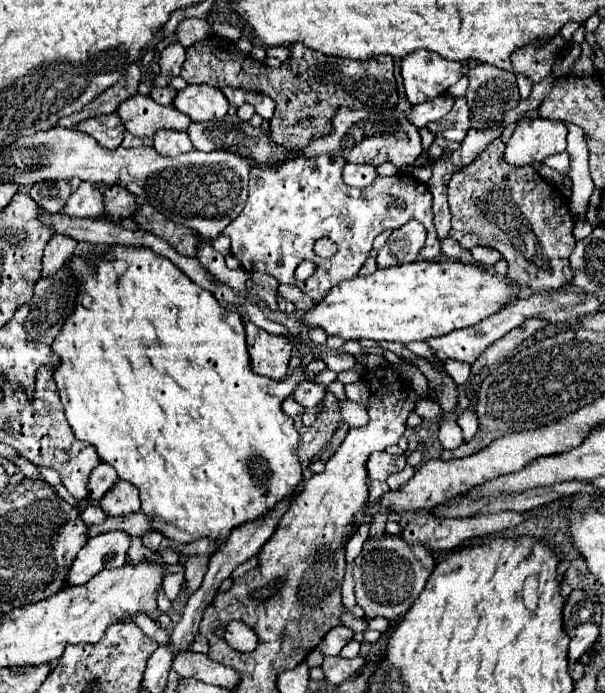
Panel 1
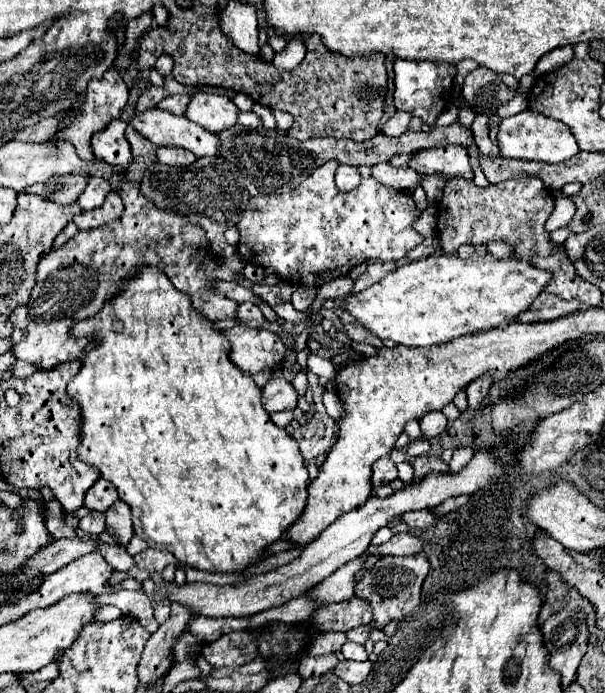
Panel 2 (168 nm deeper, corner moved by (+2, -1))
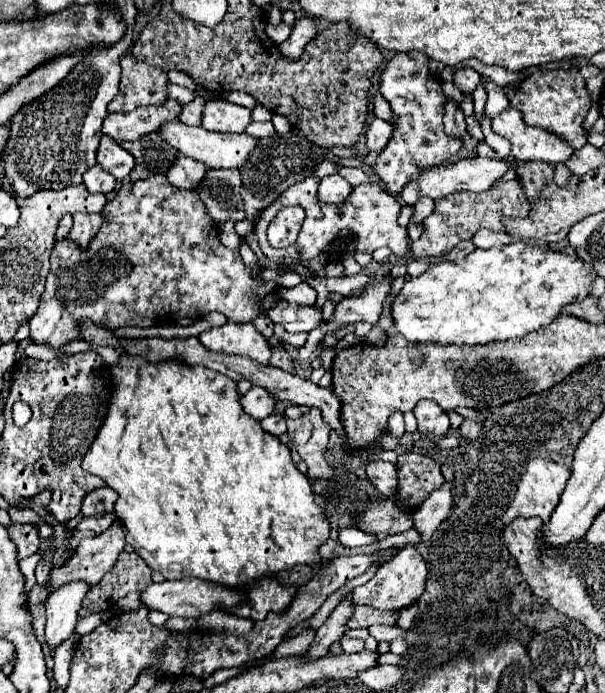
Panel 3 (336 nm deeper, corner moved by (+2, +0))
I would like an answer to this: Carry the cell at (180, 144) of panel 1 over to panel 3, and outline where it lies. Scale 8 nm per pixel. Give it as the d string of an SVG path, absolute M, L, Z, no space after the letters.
M182 156L174 162L172 170L168 170L168 180L172 186L182 188L182 190L196 190L206 174L206 166L200 166L200 162Z

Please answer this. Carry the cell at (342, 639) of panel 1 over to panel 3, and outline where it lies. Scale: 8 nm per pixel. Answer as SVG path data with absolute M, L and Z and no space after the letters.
M370 626L370 636L374 636L378 642L390 642L394 638L404 638L406 630L398 628L398 626Z

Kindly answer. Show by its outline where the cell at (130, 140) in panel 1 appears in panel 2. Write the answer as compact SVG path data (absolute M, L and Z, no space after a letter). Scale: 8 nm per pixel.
M126 127L126 139L132 147L132 163L126 171L126 179L128 181L136 181L140 183L144 171L156 161L156 145L148 143L148 139L144 139L134 127Z

